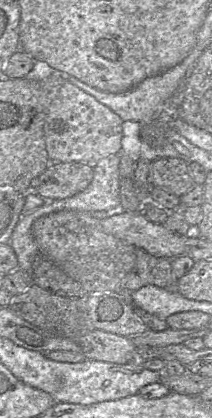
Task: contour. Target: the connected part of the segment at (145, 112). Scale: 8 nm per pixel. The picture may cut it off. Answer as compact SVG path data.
M171 69L166 70L155 76L146 78L137 86L124 93L104 92L102 90L98 90L94 87L91 87L83 83L76 77L66 72L59 70L59 74L65 79L69 80L71 84L78 87L87 94L91 95L98 102L108 107L115 114L117 114L123 121L136 121L139 122L140 124L145 124L147 122L150 122L156 116L156 114L160 111L160 108L163 105L163 103L173 95L173 93L178 89L182 81L187 77L186 70L184 74L181 77L177 77L176 80L172 80L171 78L162 78L162 76L167 74L170 70Z

